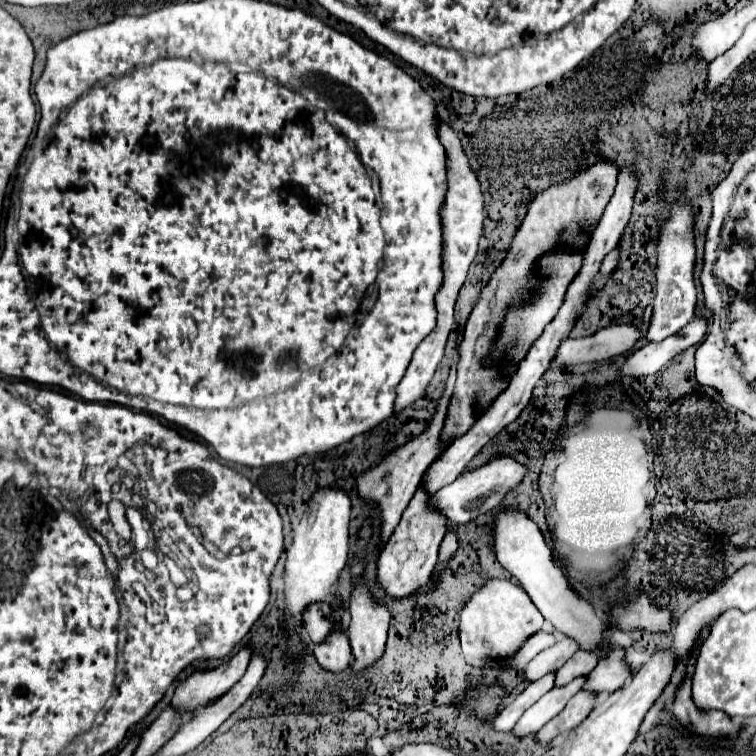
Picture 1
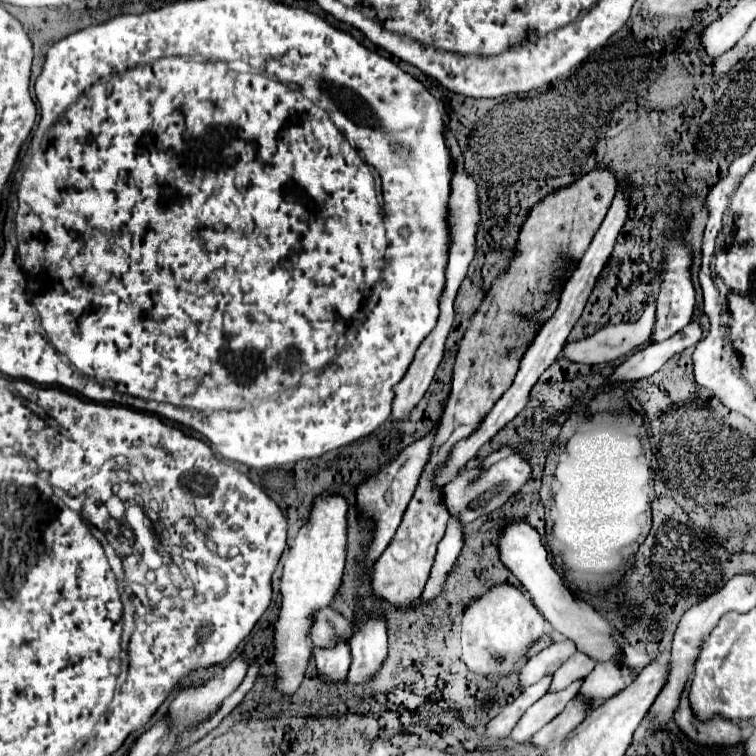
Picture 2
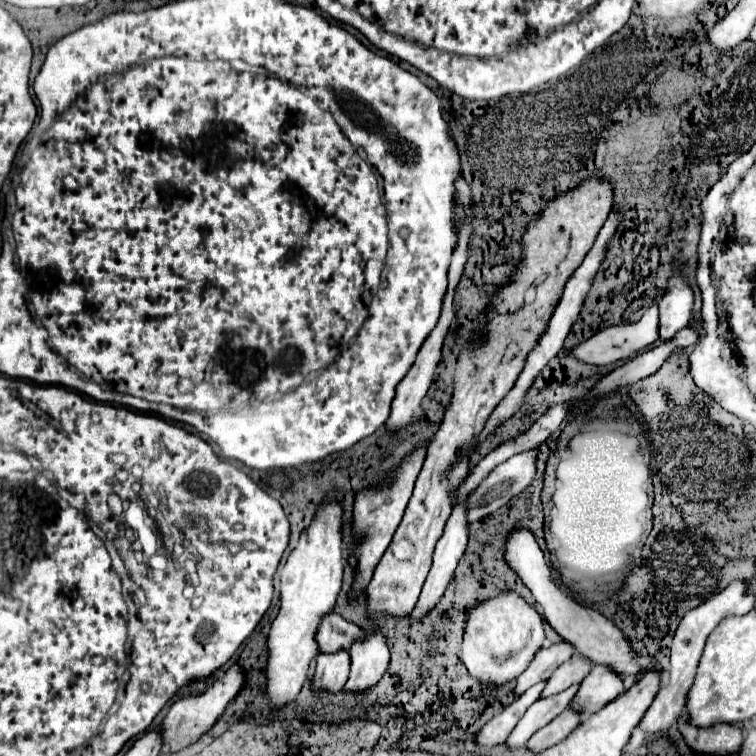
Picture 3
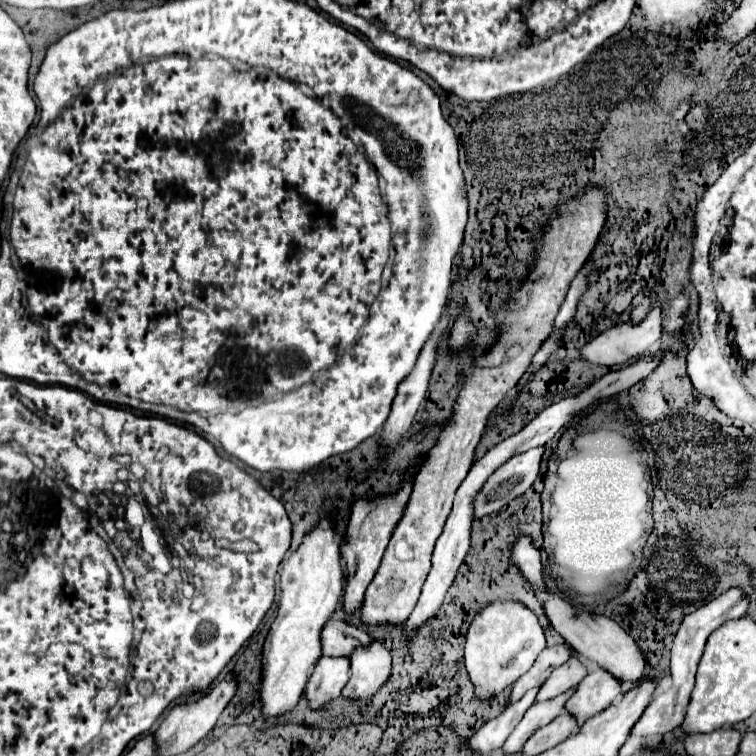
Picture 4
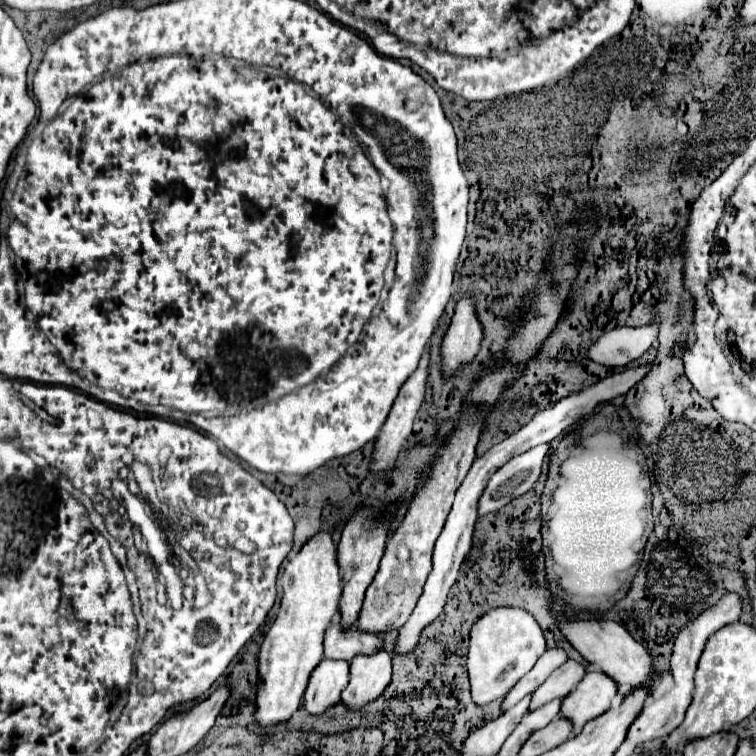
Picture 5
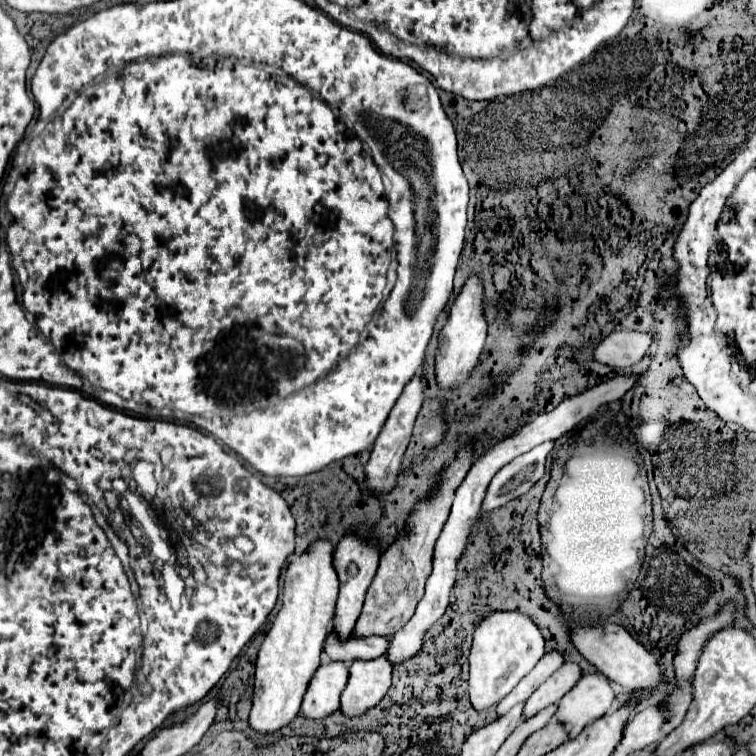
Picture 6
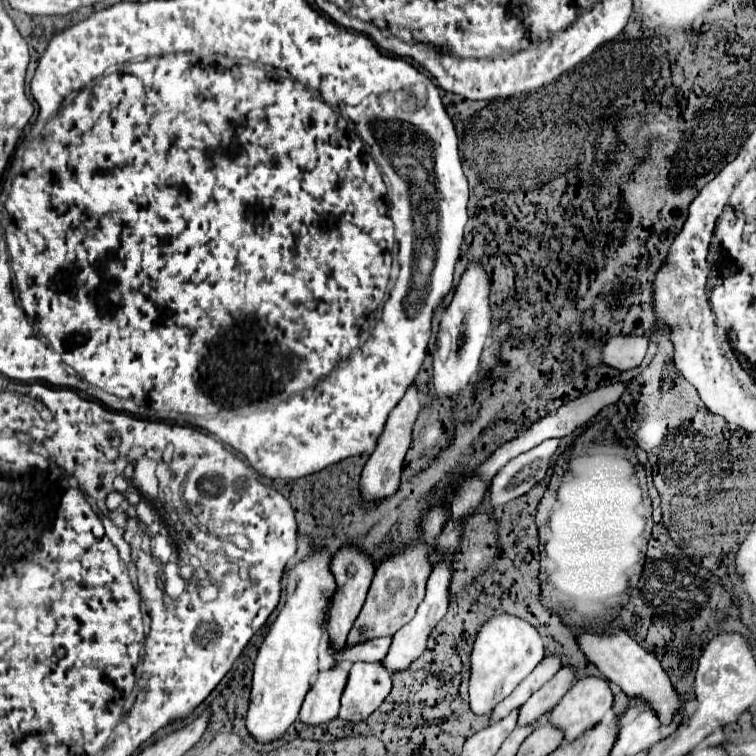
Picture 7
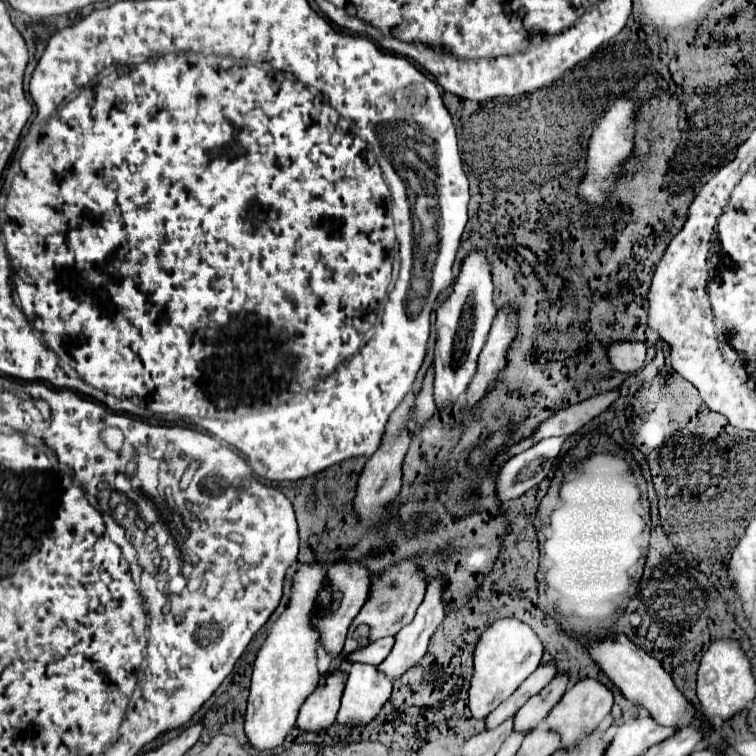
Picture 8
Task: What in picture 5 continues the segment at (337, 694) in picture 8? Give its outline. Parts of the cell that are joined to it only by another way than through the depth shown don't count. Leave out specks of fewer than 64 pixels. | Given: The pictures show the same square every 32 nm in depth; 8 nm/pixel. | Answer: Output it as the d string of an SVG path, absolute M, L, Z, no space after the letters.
M324 658L314 668L304 694L304 706L310 714L324 714L340 700L340 694L348 684L348 668L350 664L346 660L330 658Z

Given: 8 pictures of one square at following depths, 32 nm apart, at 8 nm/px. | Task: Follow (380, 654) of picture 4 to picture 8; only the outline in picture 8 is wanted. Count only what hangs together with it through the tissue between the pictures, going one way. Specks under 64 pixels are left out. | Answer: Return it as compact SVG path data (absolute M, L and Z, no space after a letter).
M352 664L342 694L338 722L346 726L368 724L392 694L392 680L372 664Z

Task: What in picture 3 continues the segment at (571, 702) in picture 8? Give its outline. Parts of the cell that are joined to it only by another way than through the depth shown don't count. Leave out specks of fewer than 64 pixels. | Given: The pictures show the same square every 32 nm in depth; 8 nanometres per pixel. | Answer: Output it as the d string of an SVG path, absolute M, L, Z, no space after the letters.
M596 664L592 672L582 680L572 704L580 708L582 718L588 718L588 714L608 704L608 700L620 696L620 692L624 692L624 678L610 666Z

